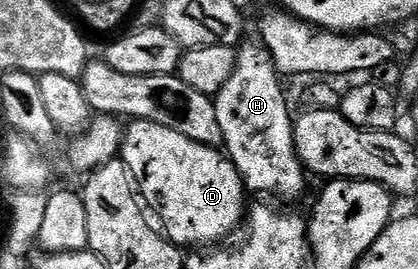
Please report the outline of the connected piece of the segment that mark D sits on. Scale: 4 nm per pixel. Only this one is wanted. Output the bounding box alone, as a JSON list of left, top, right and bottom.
[119,120,247,250]

